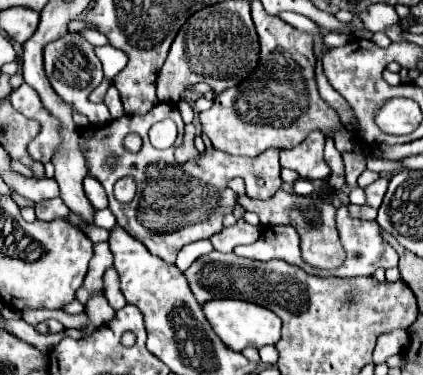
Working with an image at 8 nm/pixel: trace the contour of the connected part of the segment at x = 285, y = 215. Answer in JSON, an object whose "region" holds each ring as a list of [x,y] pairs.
{"region":[[[278,190],[276,196],[272,196],[266,202],[250,200],[246,194],[240,194],[238,204],[250,212],[256,212],[260,216],[260,224],[264,224],[264,226],[278,226],[278,224],[294,226],[302,240],[302,258],[308,264],[312,264],[316,268],[338,268],[342,264],[344,250],[338,244],[338,230],[336,230],[336,222],[334,222],[336,208],[330,202]]]}

